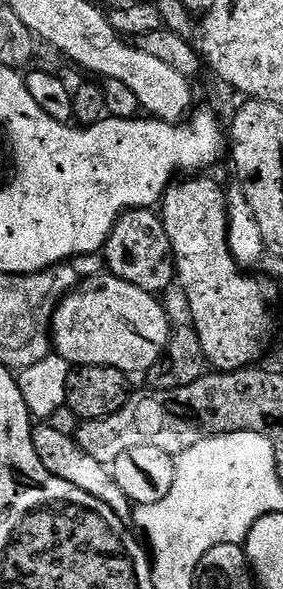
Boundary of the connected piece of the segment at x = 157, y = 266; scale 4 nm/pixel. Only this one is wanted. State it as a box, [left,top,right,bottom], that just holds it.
[102,209,177,295]

